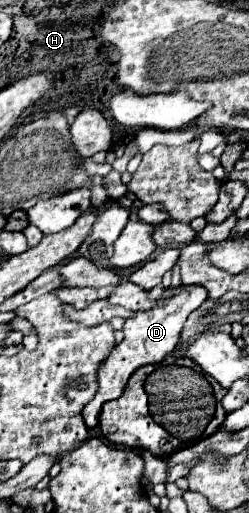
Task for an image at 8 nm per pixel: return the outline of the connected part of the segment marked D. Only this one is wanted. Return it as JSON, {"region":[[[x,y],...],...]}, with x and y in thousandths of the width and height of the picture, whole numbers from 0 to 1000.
{"region":[[[751,558],[727,569],[711,569],[703,577],[671,581],[671,585],[639,585],[622,589],[622,596],[606,604],[582,608],[550,608],[542,620],[502,628],[494,639],[494,667],[462,674],[462,682],[446,686],[446,694],[406,710],[398,717],[398,760],[382,768],[382,776],[333,795],[333,815],[349,834],[382,834],[398,823],[398,807],[422,784],[470,780],[494,768],[494,756],[510,749],[510,741],[526,737],[526,729],[590,710],[631,710],[647,706],[679,686],[703,682],[727,639],[751,624],[751,616],[791,604],[815,589],[831,585],[831,565],[823,558]]]}

